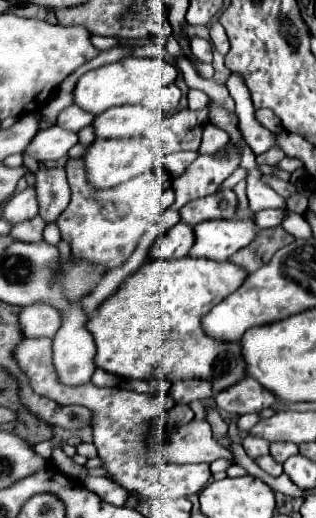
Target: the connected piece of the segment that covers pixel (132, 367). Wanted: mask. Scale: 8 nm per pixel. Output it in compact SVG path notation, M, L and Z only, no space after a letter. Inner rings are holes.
M179 258L179 260L151 260L143 264L135 274L131 274L121 288L105 300L97 314L87 322L89 332L97 344L95 364L121 378L151 380L163 376L171 382L175 380L207 380L213 384L213 392L221 392L247 376L247 364L241 356L241 342L225 342L209 338L201 328L201 318L219 304L229 292L235 292L241 282L249 276L247 270L233 262L215 262L205 258Z

